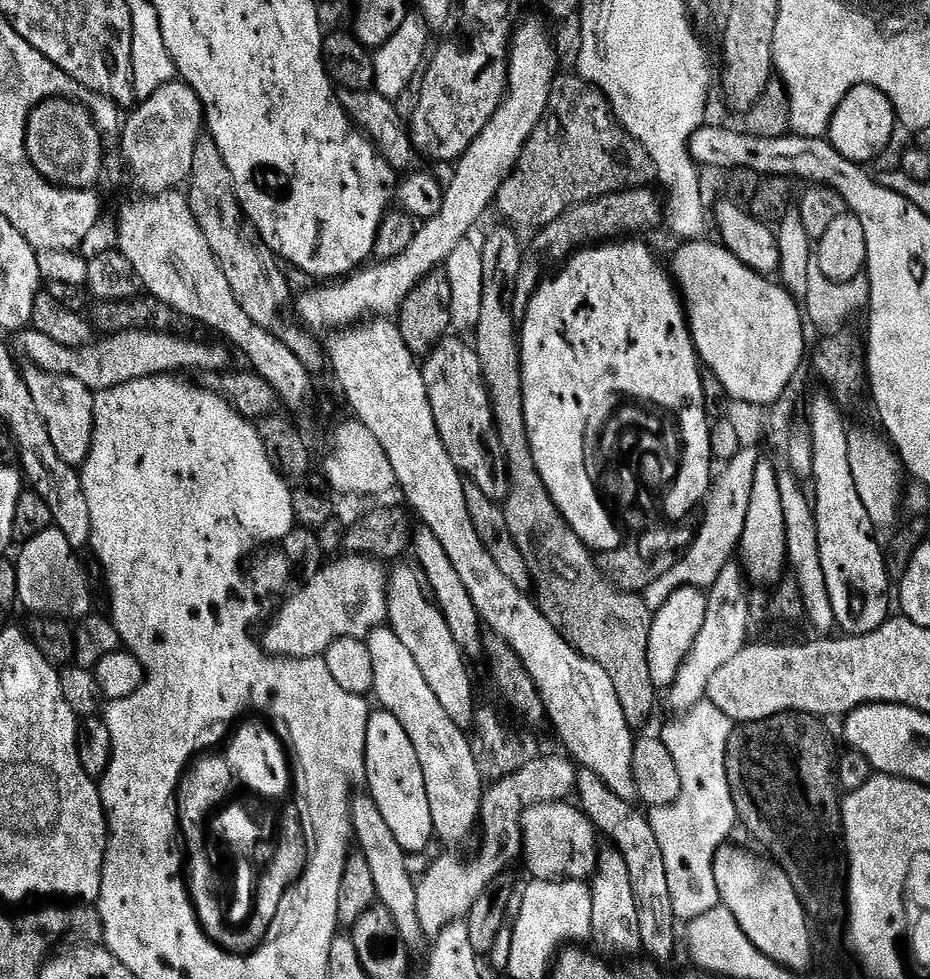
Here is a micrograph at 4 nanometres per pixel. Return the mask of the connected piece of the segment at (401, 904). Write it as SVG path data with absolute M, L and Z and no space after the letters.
M353 795L350 807L354 840L359 851L364 853L366 866L370 866L370 870L374 874L377 901L390 910L390 916L394 918L394 926L398 926L400 939L409 945L416 944L420 939L425 939L426 933L418 918L417 881L414 876L412 880L412 872L408 869L409 853L404 852L402 846L398 846L390 826L386 826L386 818L382 818L372 796Z

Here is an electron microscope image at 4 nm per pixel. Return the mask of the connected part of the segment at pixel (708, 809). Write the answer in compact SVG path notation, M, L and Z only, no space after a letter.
M707 698L701 700L690 711L672 719L676 720L665 726L662 739L666 750L670 750L670 755L678 766L680 793L673 804L651 809L647 818L654 830L654 838L658 838L662 858L666 861L666 879L670 886L670 898L674 901L676 919L689 922L721 905L718 882L714 882L714 854L723 844L729 843L731 836L728 835L738 828L736 807L726 774L726 750L734 731L734 722Z

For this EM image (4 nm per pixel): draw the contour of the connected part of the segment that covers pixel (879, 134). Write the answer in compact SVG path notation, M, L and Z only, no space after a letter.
M856 84L850 89L846 98L842 98L838 110L831 113L829 120L832 121L828 124L826 138L832 143L834 150L838 150L842 158L862 165L867 165L868 160L882 155L884 147L891 142L892 135L898 129L896 111L892 109L890 98L886 98L882 90L869 84Z

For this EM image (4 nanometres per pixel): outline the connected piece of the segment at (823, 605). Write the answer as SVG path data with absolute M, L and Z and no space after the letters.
M784 470L779 473L780 493L782 494L782 510L784 517L790 525L788 537L789 549L800 548L800 574L798 581L801 590L801 598L804 603L804 616L806 620L817 628L817 633L828 634L836 628L834 608L830 606L830 590L826 590L826 574L822 574L822 562L818 554L818 526L816 525L816 514L814 504L800 493L797 477L791 471Z

